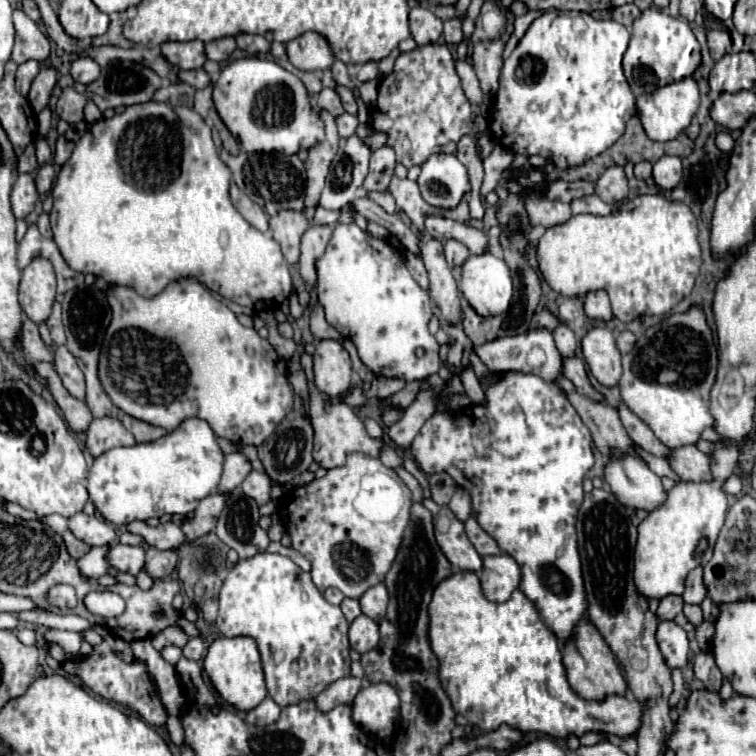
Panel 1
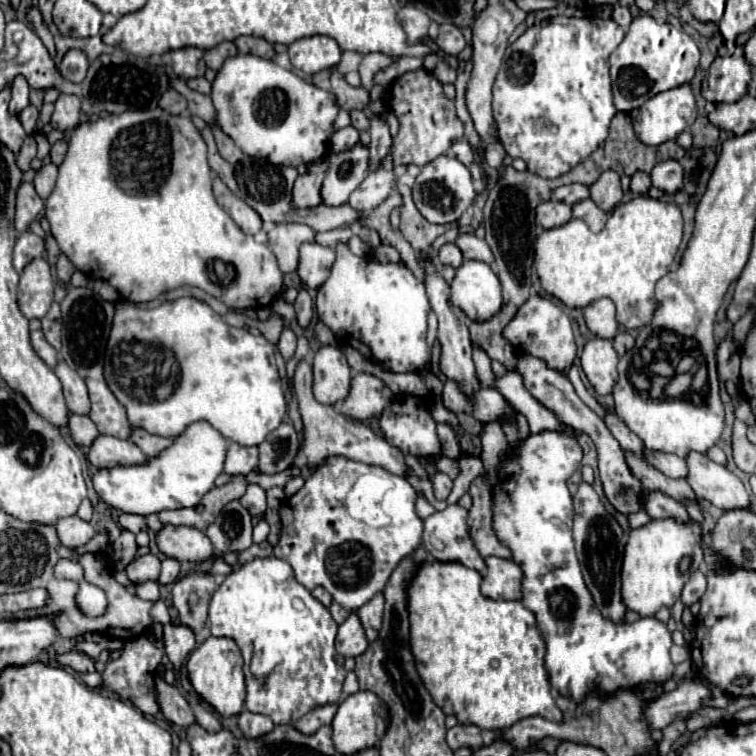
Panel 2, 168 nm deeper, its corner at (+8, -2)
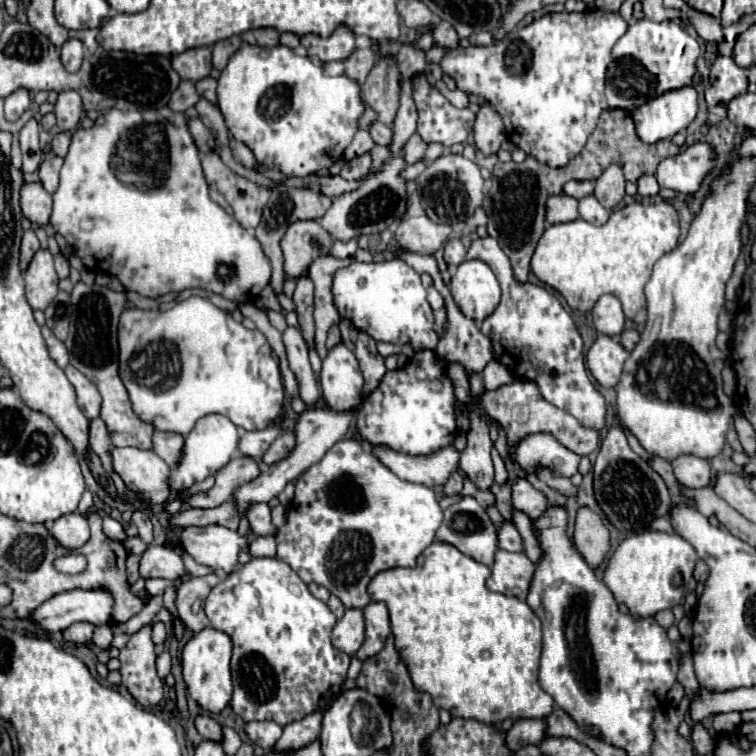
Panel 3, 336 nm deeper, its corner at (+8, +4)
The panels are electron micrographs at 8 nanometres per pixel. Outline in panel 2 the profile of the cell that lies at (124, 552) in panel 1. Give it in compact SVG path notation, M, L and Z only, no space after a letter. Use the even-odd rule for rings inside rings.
M146 554L146 556L130 562L126 572L128 572L128 578L132 582L136 582L136 584L148 582L148 580L158 580L158 576L160 576L160 560L154 554Z

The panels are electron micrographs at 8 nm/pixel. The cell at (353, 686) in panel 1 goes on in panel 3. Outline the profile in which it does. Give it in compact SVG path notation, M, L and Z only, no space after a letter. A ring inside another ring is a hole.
M312 712L302 720L290 722L284 726L284 734L276 742L276 750L284 752L284 748L300 748L300 744L308 744L308 740L316 740L320 728L322 728L322 712Z

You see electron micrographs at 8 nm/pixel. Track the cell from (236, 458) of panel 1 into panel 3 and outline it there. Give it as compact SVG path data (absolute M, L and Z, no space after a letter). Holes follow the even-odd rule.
M266 428L266 430L256 430L256 432L246 432L240 436L238 442L238 452L242 456L260 460L264 456L264 452L268 450L268 446L272 444L272 440L276 438L276 432L282 432L282 428Z

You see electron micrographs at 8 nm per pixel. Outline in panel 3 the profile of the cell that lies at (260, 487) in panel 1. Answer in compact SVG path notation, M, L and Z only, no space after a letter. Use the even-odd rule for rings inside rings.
M258 502L258 504L252 504L248 508L248 520L250 520L250 526L252 526L252 532L258 534L258 536L274 536L276 534L276 528L272 526L270 522L270 506L264 504L264 502Z

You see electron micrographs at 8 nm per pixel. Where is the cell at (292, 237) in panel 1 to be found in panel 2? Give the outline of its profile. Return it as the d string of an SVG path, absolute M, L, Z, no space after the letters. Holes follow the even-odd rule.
M276 224L268 230L268 246L284 274L296 272L298 248L304 242L316 242L314 236L316 232L304 224Z

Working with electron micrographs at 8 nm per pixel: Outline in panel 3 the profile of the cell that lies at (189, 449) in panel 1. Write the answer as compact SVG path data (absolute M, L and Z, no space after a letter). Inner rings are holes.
M208 414L204 418L200 418L192 432L186 436L182 452L180 452L180 460L176 462L176 466L172 466L170 476L168 476L168 486L176 492L186 492L190 490L196 482L206 480L212 470L220 470L222 466L226 466L230 462L230 458L236 454L238 450L238 428L222 414Z

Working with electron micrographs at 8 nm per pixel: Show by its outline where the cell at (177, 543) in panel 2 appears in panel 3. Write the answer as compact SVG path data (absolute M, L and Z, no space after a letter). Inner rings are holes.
M248 520L240 522L240 532L220 526L186 526L180 530L178 542L198 564L230 572L238 562L238 552L248 546L248 532Z

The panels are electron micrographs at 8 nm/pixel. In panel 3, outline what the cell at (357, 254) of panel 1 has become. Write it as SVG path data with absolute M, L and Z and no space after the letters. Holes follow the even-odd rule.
M402 258L372 264L352 260L334 274L332 296L340 318L348 318L356 330L366 332L376 342L410 344L416 352L434 350L438 344L426 288L420 282L420 274Z

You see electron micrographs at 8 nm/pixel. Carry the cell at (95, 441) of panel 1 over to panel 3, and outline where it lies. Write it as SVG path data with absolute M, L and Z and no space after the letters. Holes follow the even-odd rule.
M112 448L110 450L114 470L120 474L124 484L150 500L152 504L162 504L170 496L170 488L166 478L170 474L170 466L156 456L152 450L140 448Z

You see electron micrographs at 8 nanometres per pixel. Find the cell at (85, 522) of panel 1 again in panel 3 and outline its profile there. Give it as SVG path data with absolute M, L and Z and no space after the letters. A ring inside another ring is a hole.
M78 512L64 514L58 520L54 520L50 526L50 532L52 532L52 536L56 536L56 540L64 548L70 548L70 550L84 546L88 542L88 536L90 536L88 522Z

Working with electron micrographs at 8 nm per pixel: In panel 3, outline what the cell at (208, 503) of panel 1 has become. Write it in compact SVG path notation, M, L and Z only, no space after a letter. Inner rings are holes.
M236 456L232 458L218 474L216 474L216 484L208 492L200 492L188 498L190 508L216 508L224 504L240 486L248 484L260 474L256 460L248 456Z

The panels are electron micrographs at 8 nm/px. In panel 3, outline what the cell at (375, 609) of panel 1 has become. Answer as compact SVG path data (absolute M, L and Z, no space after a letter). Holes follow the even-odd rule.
M372 602L364 608L364 620L366 620L366 640L362 648L356 652L360 660L374 656L384 646L386 636L390 634L390 618L388 608L384 602Z

